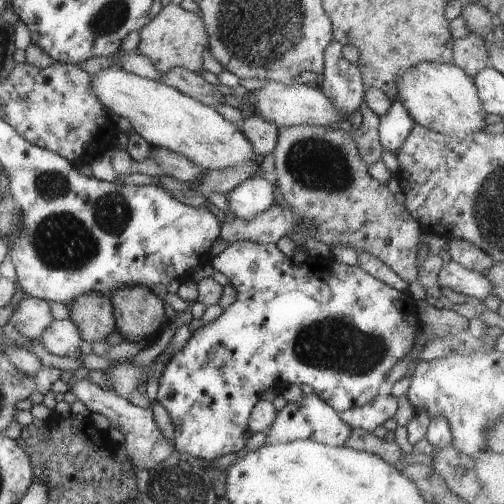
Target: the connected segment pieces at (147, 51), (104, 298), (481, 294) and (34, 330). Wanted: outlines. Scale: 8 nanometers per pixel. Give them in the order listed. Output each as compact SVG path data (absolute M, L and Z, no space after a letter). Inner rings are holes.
M169 3L140 29L140 44L136 48L137 54L149 58L156 70L166 73L172 68L184 68L189 71L202 70L202 56L209 45L203 18L180 7L180 4Z
M90 292L66 306L70 309L70 320L87 342L105 341L112 332L118 331L110 295Z
M454 261L444 262L437 278L438 287L449 288L467 297L484 299L492 292L492 285L482 273L462 268Z
M24 296L7 324L20 336L36 340L41 338L42 332L52 324L52 320L54 316L47 300Z

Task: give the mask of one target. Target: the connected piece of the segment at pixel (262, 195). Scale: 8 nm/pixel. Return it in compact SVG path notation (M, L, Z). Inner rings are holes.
M258 174L242 184L238 184L234 190L226 192L226 201L237 218L242 220L254 220L270 206L274 206L274 186L264 176Z

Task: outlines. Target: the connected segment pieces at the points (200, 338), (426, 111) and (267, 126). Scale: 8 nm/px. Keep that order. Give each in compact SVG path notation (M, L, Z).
M241 240L228 245L223 252L218 254L210 262L214 270L222 272L228 280L229 284L237 290L237 300L230 304L228 308L222 310L222 314L209 323L202 325L196 329L186 346L182 350L176 351L167 362L162 376L159 380L157 401L168 410L175 428L173 437L175 450L179 454L190 454L202 460L216 460L224 454L230 452L236 453L243 451L248 440L252 438L253 433L250 432L248 422L251 418L252 408L259 401L259 394L266 392L268 388L280 388L280 382L284 384L306 384L314 390L314 394L331 406L336 412L344 412L348 409L360 407L370 400L374 400L380 394L380 386L386 382L388 374L392 372L394 364L408 357L413 345L416 344L418 330L418 320L416 318L417 303L412 304L412 298L407 291L400 292L386 285L380 279L366 273L358 265L349 266L336 261L332 257L309 259L309 261L293 264L294 260L282 253L274 243L257 243Z
M420 62L402 72L398 78L398 101L404 104L408 114L428 130L448 136L469 137L474 132L482 132L486 126L486 112L482 106L473 78L454 64Z
M250 115L249 118L243 117L240 125L242 125L243 136L246 136L254 148L254 152L261 158L268 156L276 148L279 135L276 124L266 122L262 116Z

